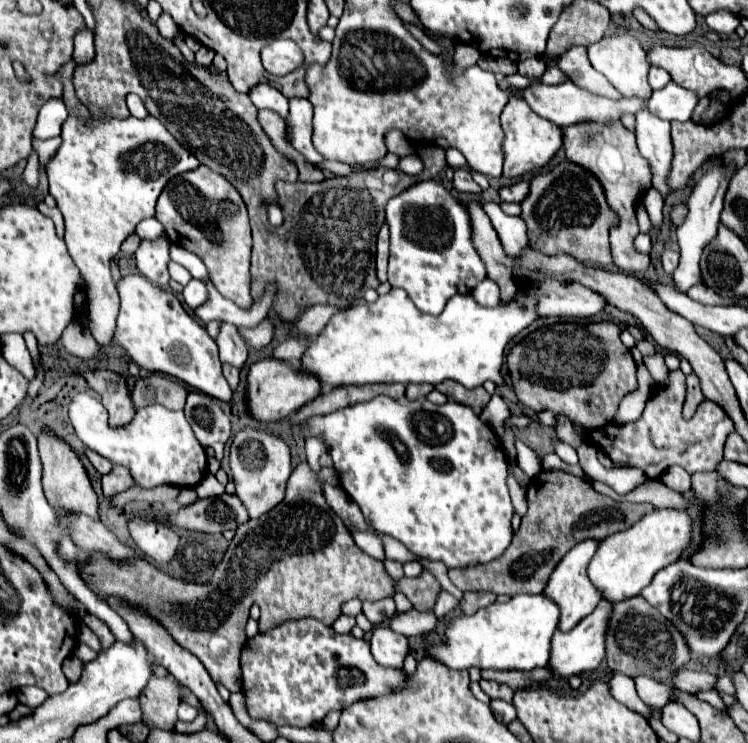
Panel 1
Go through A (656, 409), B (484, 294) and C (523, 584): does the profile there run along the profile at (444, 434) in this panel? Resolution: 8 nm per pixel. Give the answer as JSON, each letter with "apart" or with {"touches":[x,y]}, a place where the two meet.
{"A":"apart","B":"apart","C":{"touches":[487,562]}}

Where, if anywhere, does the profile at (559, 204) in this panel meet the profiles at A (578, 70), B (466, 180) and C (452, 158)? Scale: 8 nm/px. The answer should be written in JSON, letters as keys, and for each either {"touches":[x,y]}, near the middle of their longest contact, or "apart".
{"A":"apart","B":"apart","C":"apart"}

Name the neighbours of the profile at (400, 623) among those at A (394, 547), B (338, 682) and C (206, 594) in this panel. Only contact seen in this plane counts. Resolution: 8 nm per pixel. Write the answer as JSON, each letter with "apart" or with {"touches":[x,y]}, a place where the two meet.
{"A":"apart","B":"apart","C":{"touches":[422,611]}}

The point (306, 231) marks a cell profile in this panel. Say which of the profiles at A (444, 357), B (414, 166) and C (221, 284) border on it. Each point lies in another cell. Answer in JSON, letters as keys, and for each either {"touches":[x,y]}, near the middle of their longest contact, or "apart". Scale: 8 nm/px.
{"A":{"touches":[353,306]},"B":{"touches":[407,174]},"C":{"touches":[250,274]}}

